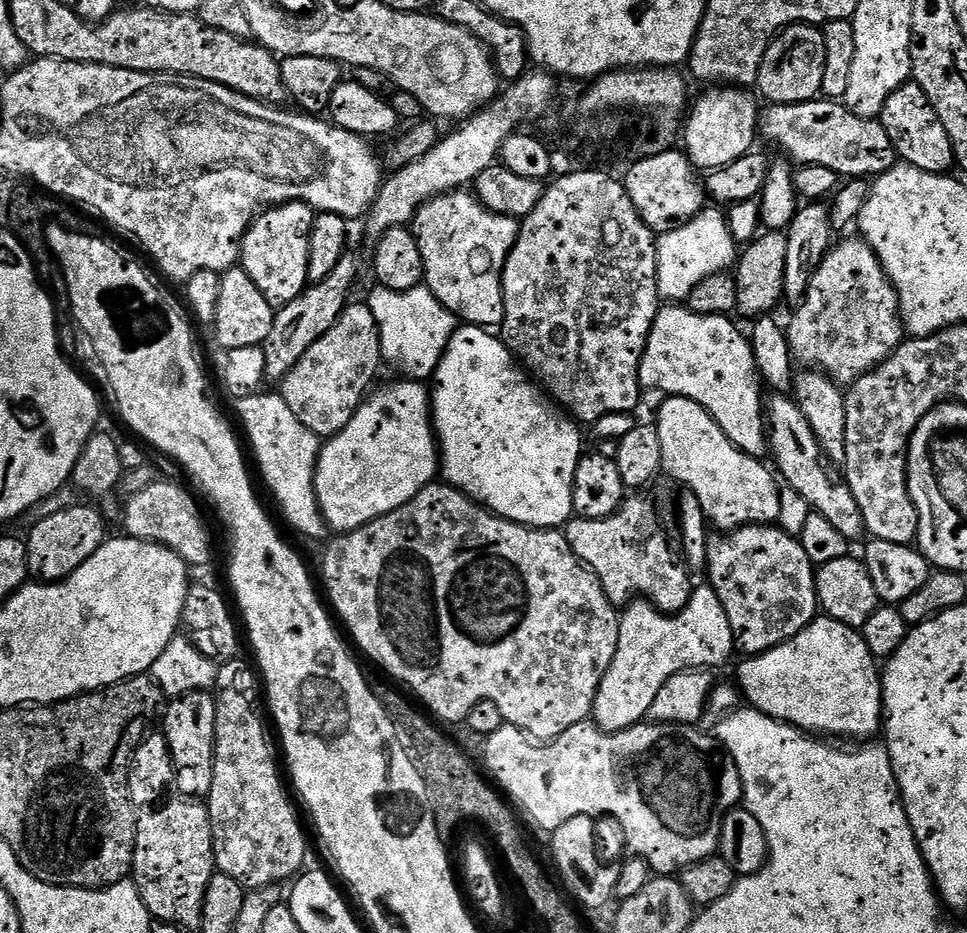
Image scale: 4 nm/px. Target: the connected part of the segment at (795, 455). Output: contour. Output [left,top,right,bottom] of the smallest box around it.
[766,394,865,542]

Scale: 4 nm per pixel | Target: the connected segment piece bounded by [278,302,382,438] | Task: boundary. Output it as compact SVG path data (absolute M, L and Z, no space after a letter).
M352 302L345 307L334 326L330 326L330 330L326 330L326 334L322 334L322 338L318 338L318 342L314 342L314 346L310 346L306 354L302 354L298 366L294 366L294 370L290 370L290 374L286 374L286 378L279 381L278 393L286 400L286 405L290 406L299 422L314 435L319 438L337 436L348 425L350 418L354 418L354 414L369 395L373 387L372 379L375 378L380 364L382 365L382 357L378 322L374 322L374 314L367 303Z

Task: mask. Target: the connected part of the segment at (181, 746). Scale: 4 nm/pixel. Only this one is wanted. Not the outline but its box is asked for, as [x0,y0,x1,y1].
[162,690,216,798]

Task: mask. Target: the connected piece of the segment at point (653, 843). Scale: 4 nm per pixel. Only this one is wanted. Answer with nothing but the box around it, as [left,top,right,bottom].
[483,719,744,876]

